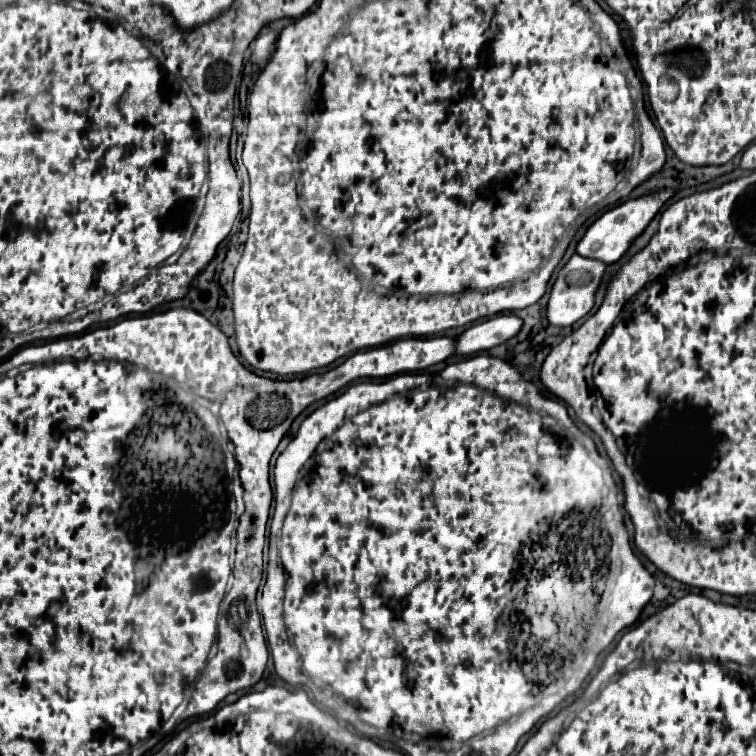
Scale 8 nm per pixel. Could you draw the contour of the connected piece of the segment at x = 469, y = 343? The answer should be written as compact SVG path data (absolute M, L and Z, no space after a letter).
M495 316L485 322L479 322L455 338L455 354L469 356L475 352L487 352L513 338L519 328L521 318L517 316Z

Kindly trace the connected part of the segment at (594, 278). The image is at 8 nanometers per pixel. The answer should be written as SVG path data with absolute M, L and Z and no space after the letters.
M573 254L569 258L569 262L559 270L557 280L551 288L549 302L547 302L547 320L549 320L549 324L551 326L571 326L573 322L581 320L593 308L593 294L595 294L595 290L601 282L603 272L605 272L603 262Z

